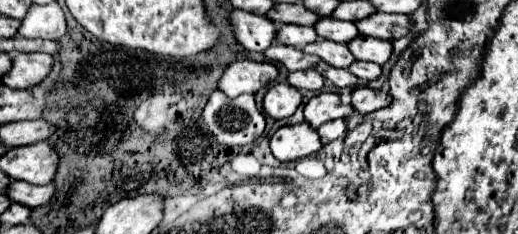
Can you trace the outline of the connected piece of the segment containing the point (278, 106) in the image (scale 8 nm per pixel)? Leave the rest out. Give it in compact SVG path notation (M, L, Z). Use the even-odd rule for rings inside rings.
M287 83L273 85L263 97L263 109L273 119L291 117L299 105L301 105L301 93L289 87Z

